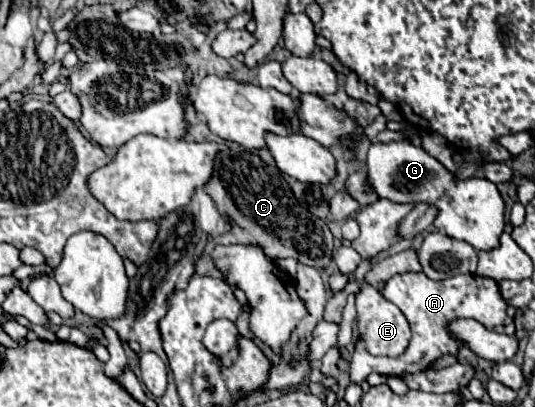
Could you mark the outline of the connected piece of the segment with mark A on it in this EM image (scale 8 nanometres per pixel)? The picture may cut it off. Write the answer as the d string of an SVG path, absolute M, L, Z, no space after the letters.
M412 272L398 274L386 282L382 296L402 310L402 314L410 322L412 340L402 356L390 358L390 356L368 354L368 350L364 346L364 338L358 336L356 350L354 350L352 360L350 360L350 382L358 384L358 386L362 382L366 382L366 378L372 372L378 372L382 376L404 378L406 374L418 374L418 372L428 370L438 358L442 358L446 354L456 356L462 348L462 342L452 338L450 330L448 330L448 322L454 322L456 318L472 318L488 330L494 330L496 326L512 324L512 318L506 314L508 304L500 296L498 284L492 278L484 278L484 276L476 276L476 274L454 276L454 278L440 280L440 282L430 280L422 272L420 274L412 274Z

